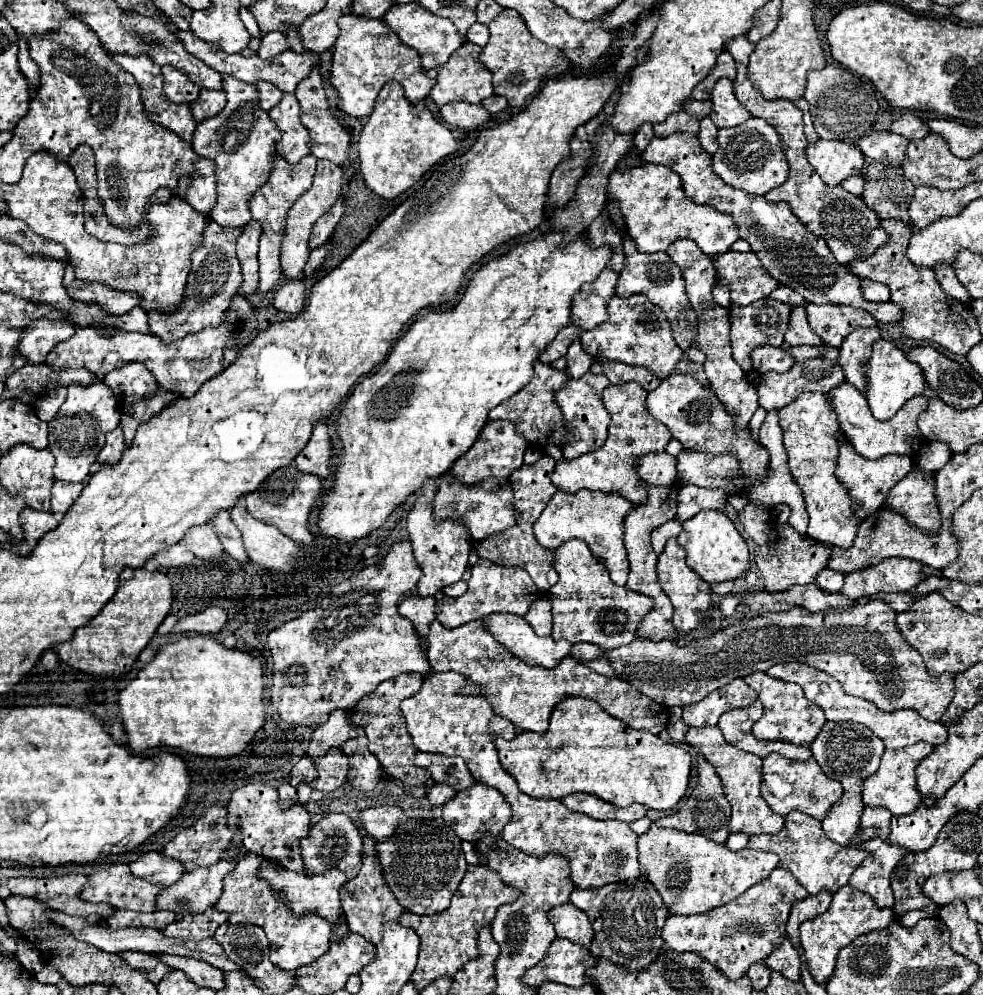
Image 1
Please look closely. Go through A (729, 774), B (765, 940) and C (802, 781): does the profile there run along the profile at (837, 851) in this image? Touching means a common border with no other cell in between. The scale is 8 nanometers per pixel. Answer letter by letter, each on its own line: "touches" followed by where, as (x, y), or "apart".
A: touches (770, 833)
B: touches (794, 877)
C: touches (804, 813)

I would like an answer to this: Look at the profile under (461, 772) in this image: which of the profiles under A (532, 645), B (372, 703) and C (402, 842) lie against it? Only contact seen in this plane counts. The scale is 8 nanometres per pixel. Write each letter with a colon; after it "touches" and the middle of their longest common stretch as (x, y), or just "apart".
A: apart
B: touches (422, 766)
C: apart

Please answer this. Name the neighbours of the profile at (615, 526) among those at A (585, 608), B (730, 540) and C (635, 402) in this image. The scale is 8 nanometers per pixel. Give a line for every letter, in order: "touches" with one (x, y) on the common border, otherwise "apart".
A: touches (594, 557)
B: apart
C: touches (598, 490)

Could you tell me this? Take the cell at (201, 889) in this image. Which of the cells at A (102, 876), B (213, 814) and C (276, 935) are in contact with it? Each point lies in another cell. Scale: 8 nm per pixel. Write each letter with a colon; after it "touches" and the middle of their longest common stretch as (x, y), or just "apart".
A: touches (157, 897)
B: touches (205, 866)
C: touches (222, 882)

